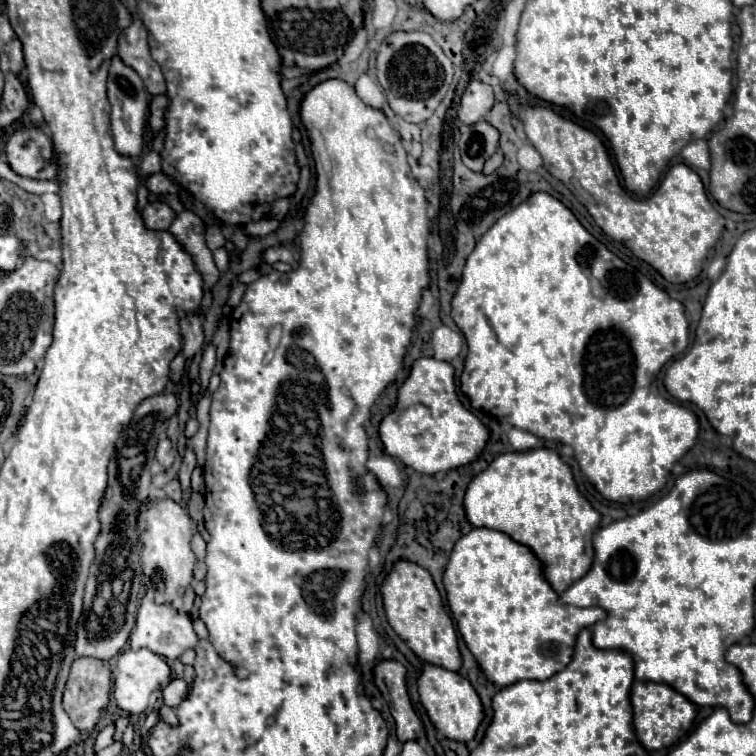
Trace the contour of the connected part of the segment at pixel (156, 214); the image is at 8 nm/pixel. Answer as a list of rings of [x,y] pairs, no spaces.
[[[151,200],[143,208],[141,214],[143,214],[145,226],[151,230],[167,230],[171,226],[171,222],[175,220],[175,212],[161,200]]]

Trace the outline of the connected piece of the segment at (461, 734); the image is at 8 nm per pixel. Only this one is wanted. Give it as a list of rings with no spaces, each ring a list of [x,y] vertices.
[[[425,664],[423,674],[417,680],[417,690],[431,722],[443,736],[455,742],[471,742],[475,738],[481,720],[485,718],[485,712],[475,688],[463,676],[459,676],[457,672],[449,672],[441,666]]]

